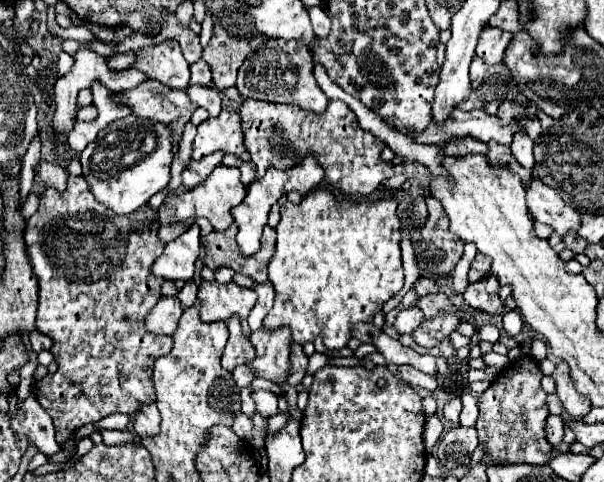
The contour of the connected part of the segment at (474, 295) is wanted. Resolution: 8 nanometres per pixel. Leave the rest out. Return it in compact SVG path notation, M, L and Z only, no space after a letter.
M489 272L485 278L481 278L475 284L469 284L465 290L465 302L471 308L485 310L489 314L497 314L505 310L505 304L499 300L499 282L493 272Z

